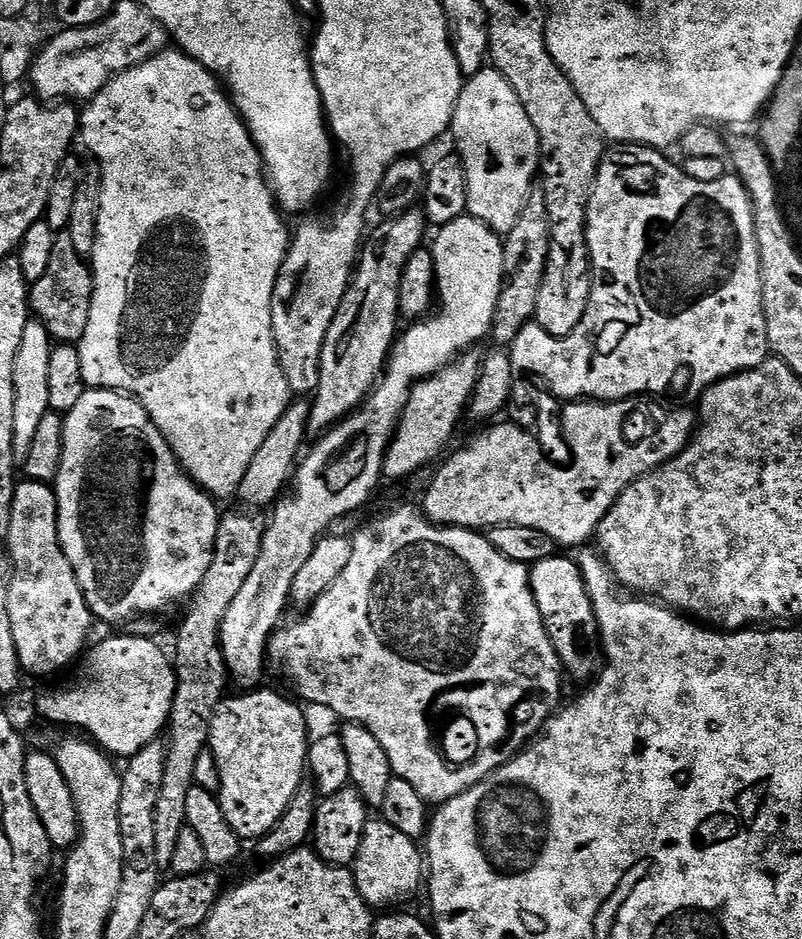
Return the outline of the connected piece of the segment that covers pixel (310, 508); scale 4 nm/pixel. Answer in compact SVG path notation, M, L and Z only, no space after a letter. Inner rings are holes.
M467 214L443 225L437 232L440 233L437 234L436 241L430 245L430 251L436 271L434 292L438 297L438 307L427 318L413 323L416 324L413 328L408 328L405 332L403 329L399 333L396 343L392 345L388 363L368 399L352 415L344 417L339 424L323 433L317 439L320 441L313 448L311 445L307 449L306 455L299 461L294 473L294 483L290 491L281 495L271 509L272 521L269 519L264 529L262 550L258 553L258 562L254 562L254 570L250 570L246 582L242 582L242 590L238 590L234 602L230 602L220 627L220 645L223 648L223 656L227 660L231 681L234 686L235 684L240 686L239 689L254 690L261 685L259 683L264 676L264 668L268 666L268 640L281 625L283 612L290 608L294 574L302 570L302 565L305 564L306 558L310 558L316 541L331 529L328 527L335 520L358 511L371 498L372 491L379 486L380 480L382 481L389 441L396 432L401 412L411 396L413 385L442 371L464 352L479 345L479 340L483 336L487 337L492 331L498 298L504 285L503 239L486 227L482 221L475 220Z

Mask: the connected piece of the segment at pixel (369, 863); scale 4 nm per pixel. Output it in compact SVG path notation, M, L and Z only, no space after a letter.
M372 818L363 831L362 843L352 865L352 873L359 894L369 907L378 908L398 902L412 895L424 882L426 862L419 845L390 826L382 818Z

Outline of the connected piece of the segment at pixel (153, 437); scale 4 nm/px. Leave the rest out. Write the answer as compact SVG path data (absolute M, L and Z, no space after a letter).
M86 390L82 398L78 398L78 406L63 417L64 445L60 469L54 481L56 505L58 506L58 538L66 558L70 558L70 566L74 566L74 574L78 578L78 586L82 586L82 594L88 603L88 609L97 621L105 620L108 624L120 624L137 618L151 617L151 612L160 612L168 608L172 600L191 597L199 588L202 578L206 578L206 570L210 570L210 562L214 554L214 542L220 525L221 509L216 509L217 501L209 496L203 488L192 481L191 476L180 466L179 458L172 452L158 426L146 414L139 400L122 392L111 390Z

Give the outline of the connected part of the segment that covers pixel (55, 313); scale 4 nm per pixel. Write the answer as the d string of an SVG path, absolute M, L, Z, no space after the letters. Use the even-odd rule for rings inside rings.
M67 234L57 235L54 250L50 254L50 266L46 274L35 281L30 288L30 312L35 319L46 326L53 341L64 344L79 345L82 334L90 322L92 305L92 270L85 257L78 254L74 242Z

